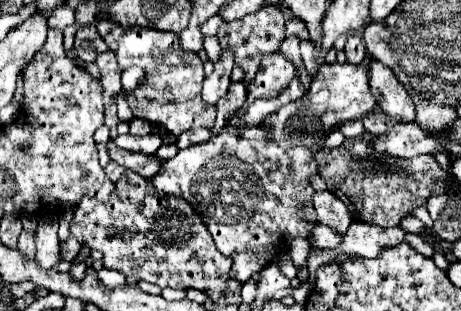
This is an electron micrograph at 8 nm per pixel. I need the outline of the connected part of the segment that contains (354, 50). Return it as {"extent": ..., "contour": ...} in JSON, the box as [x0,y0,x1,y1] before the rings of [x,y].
{"extent":[344,34,366,64],"contour":[[[358,34],[348,38],[348,42],[344,46],[344,52],[346,52],[346,60],[350,64],[360,64],[366,58],[366,48],[364,48],[364,42]]]}

